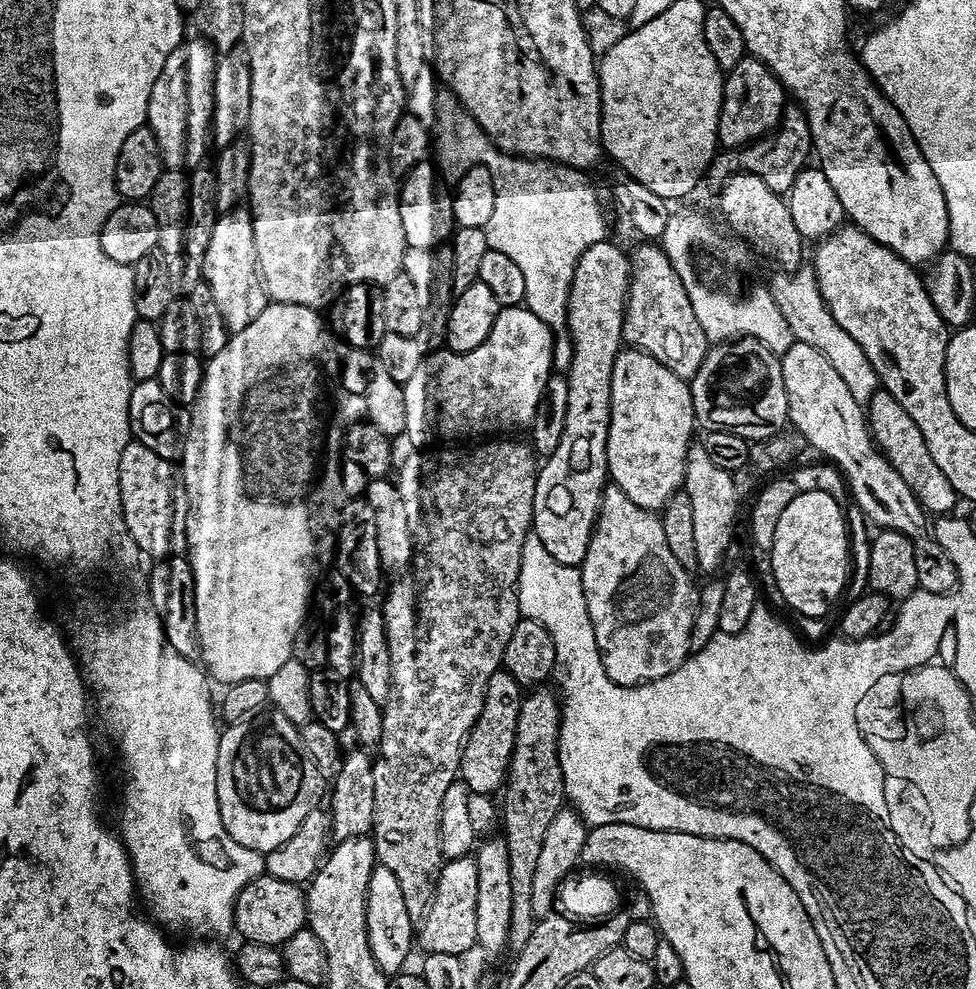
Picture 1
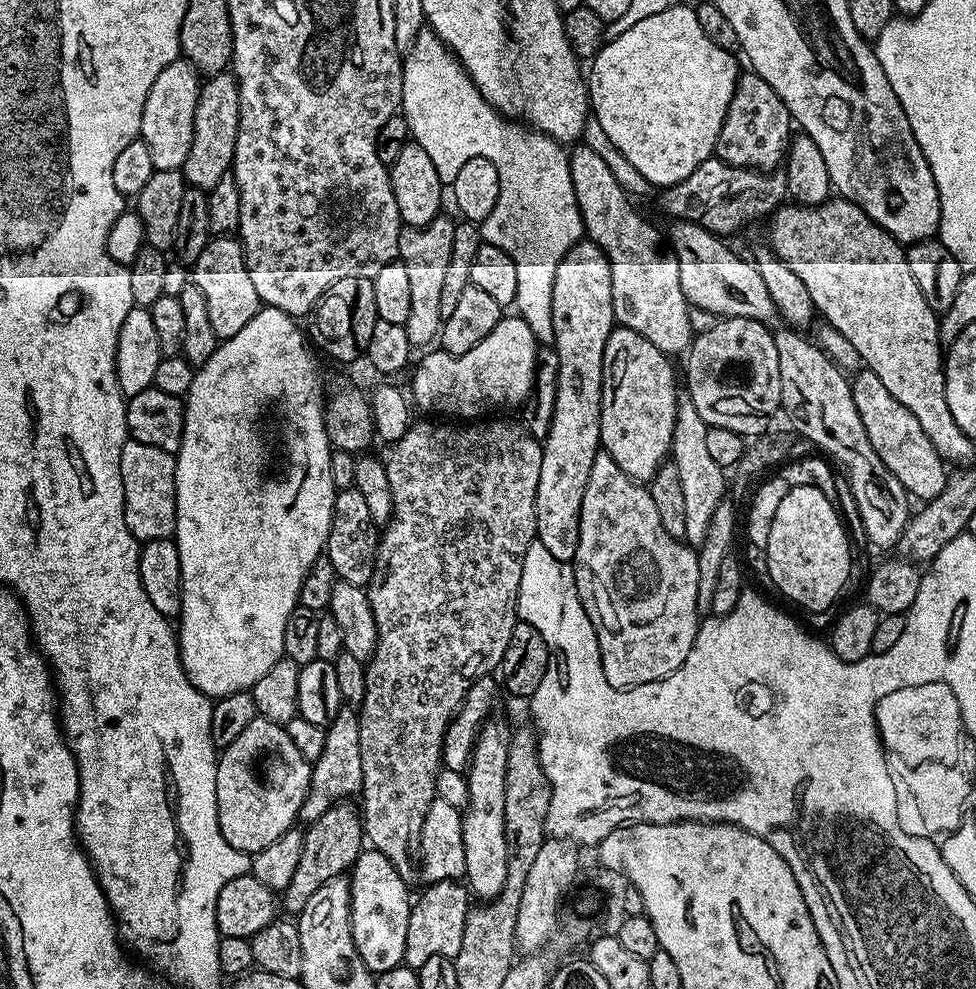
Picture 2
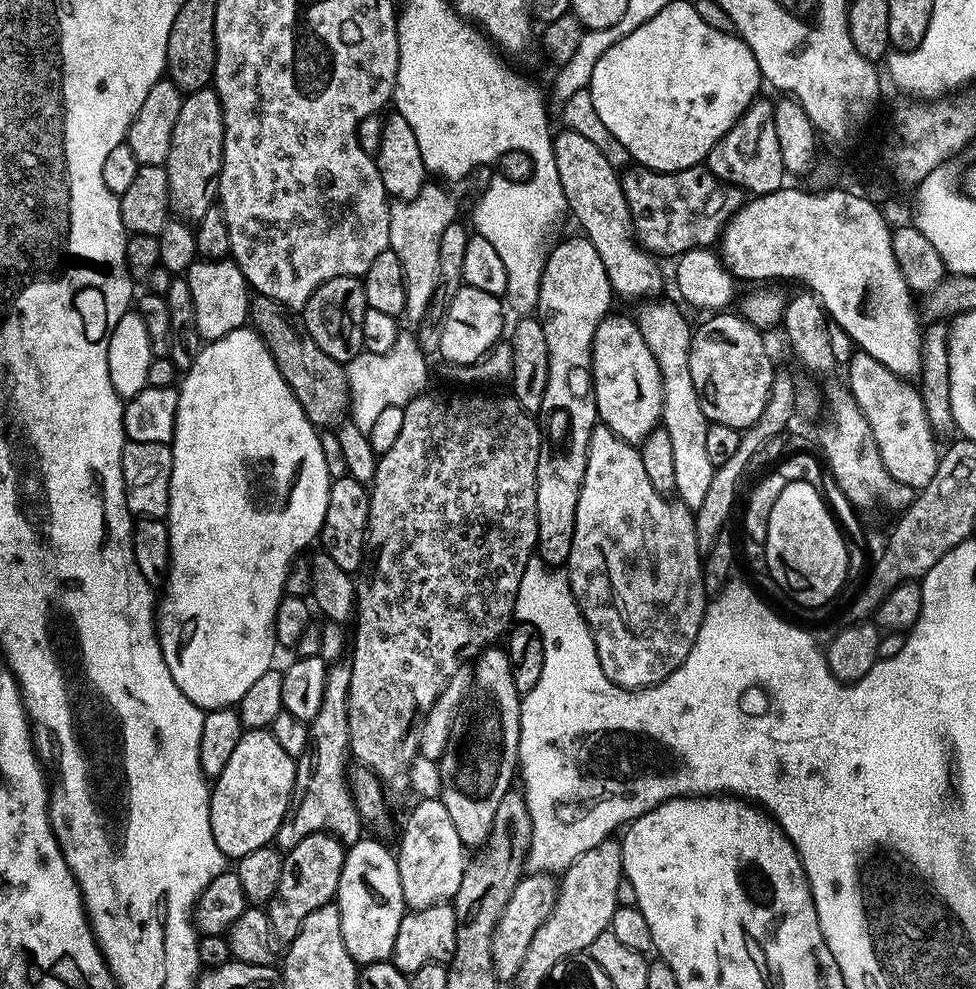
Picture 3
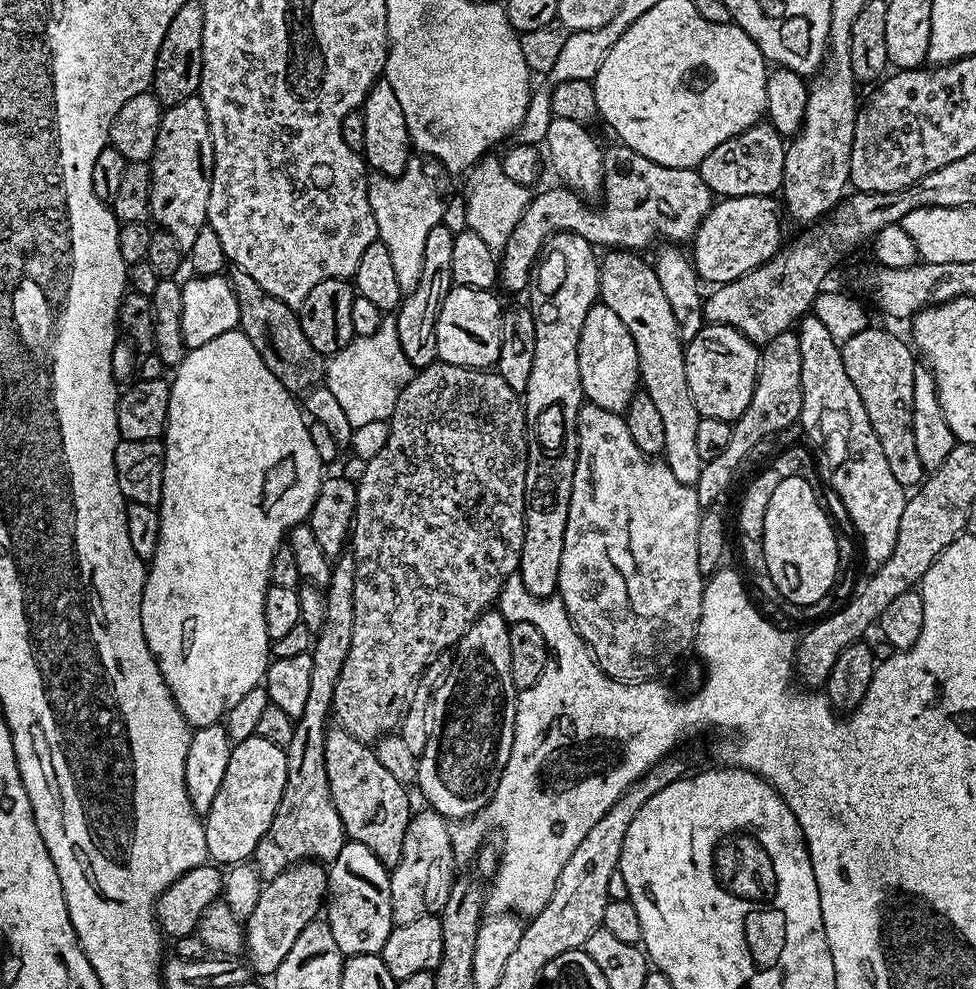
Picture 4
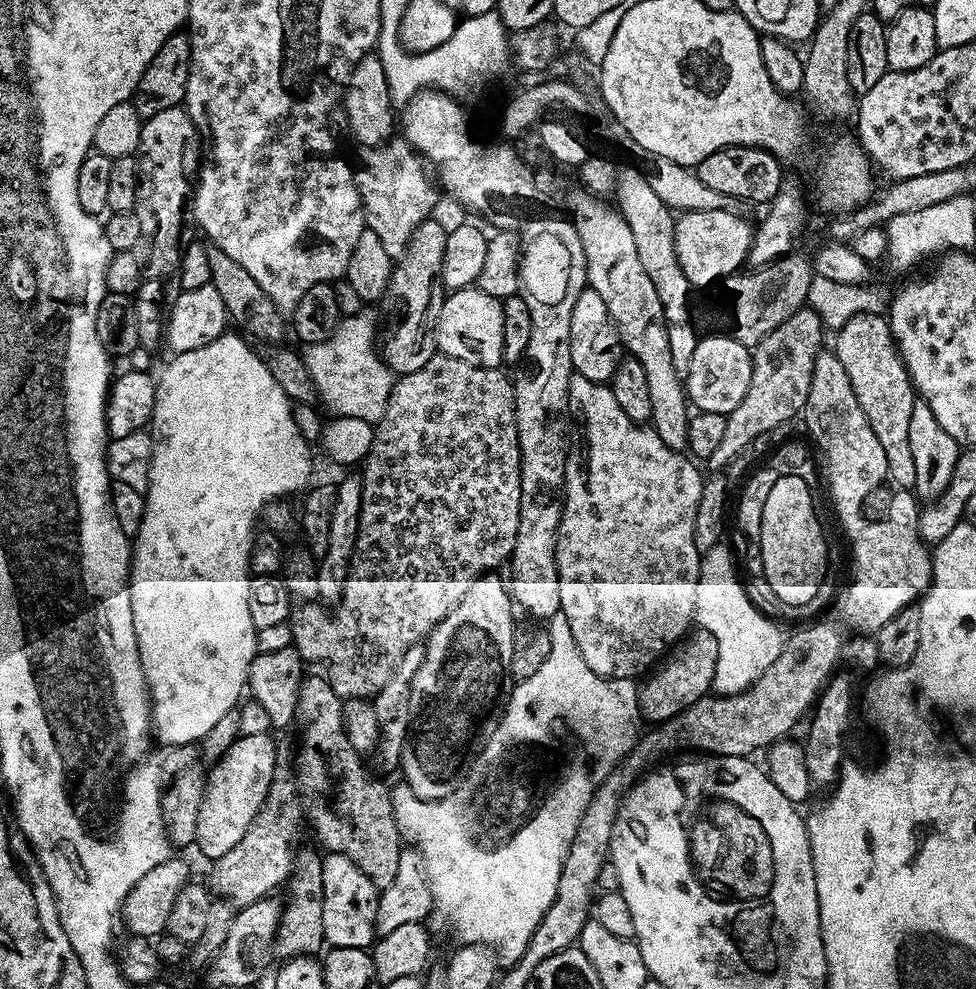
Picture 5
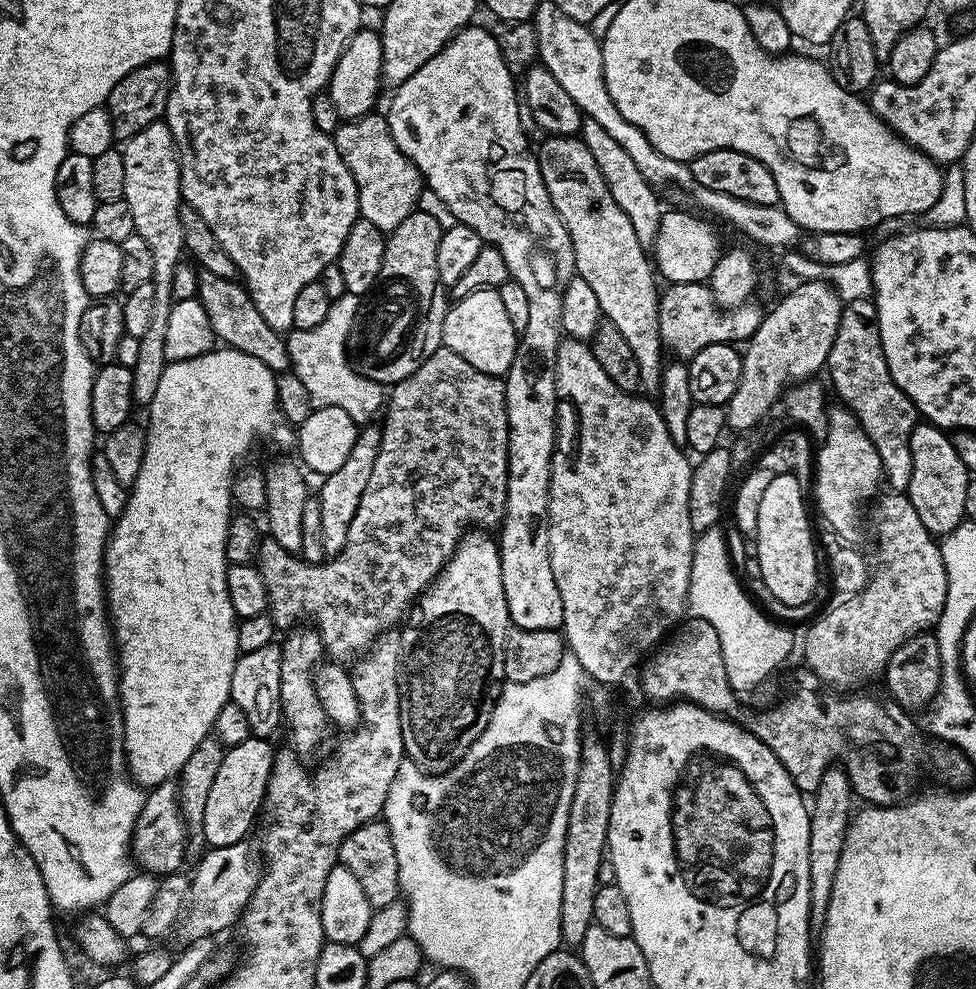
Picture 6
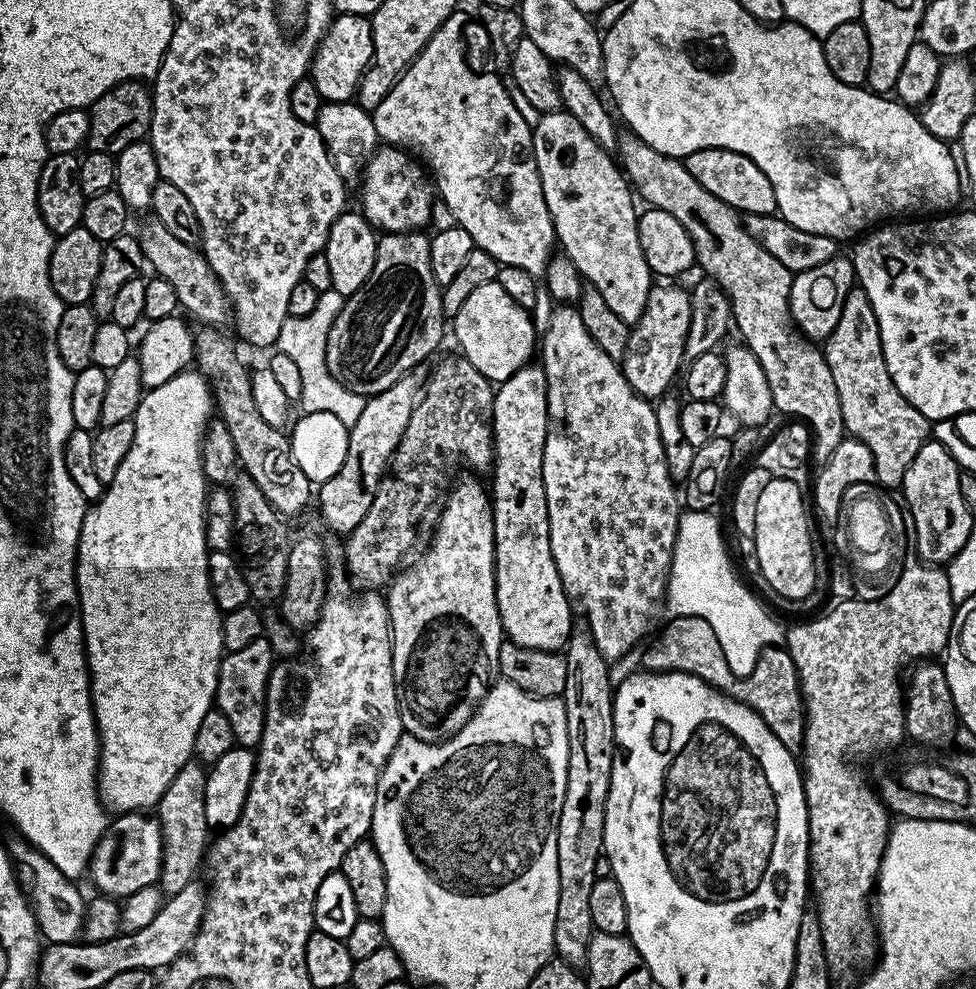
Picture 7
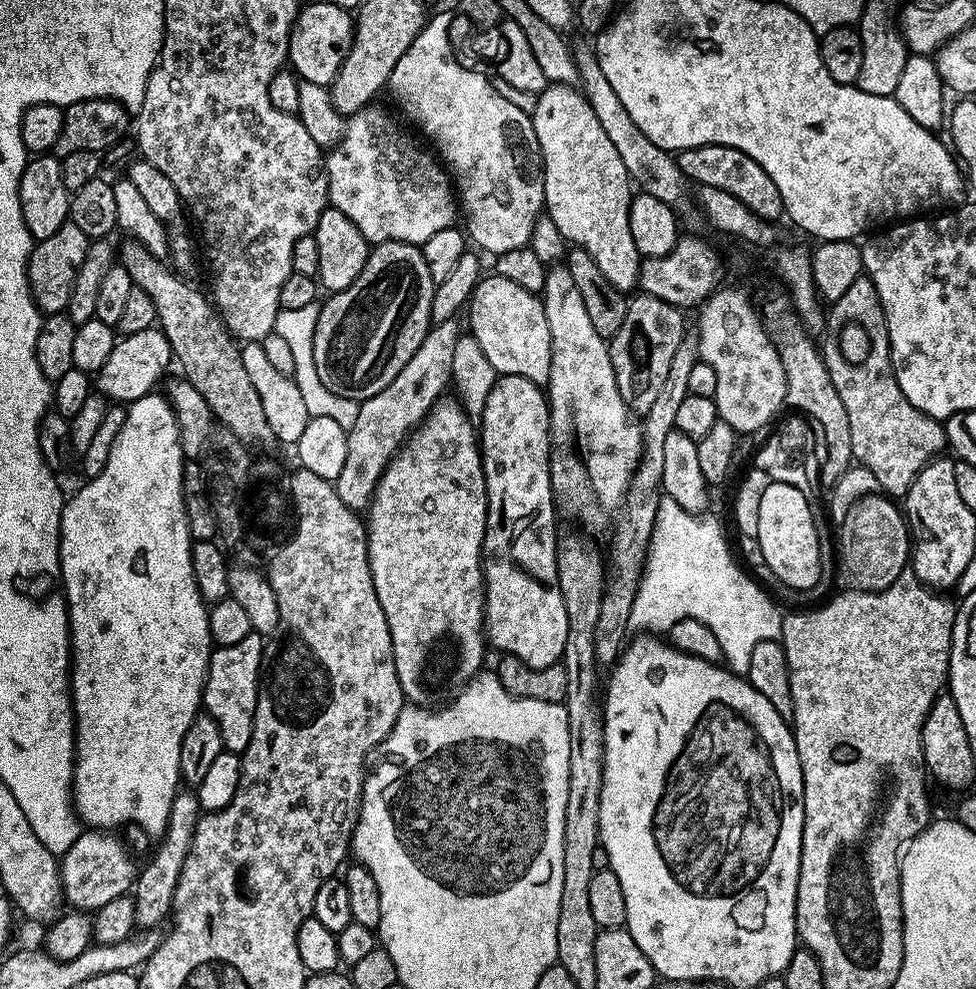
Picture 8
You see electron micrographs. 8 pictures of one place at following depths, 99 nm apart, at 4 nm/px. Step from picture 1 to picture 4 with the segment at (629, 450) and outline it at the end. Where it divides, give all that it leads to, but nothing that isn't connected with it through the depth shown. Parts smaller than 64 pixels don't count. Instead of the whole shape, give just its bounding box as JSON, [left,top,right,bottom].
[578,302,641,412]

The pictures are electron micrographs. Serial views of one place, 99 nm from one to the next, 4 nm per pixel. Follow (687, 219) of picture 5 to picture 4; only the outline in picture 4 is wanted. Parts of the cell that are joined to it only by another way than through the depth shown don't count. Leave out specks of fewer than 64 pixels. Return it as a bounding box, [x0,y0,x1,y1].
[690,196,782,284]

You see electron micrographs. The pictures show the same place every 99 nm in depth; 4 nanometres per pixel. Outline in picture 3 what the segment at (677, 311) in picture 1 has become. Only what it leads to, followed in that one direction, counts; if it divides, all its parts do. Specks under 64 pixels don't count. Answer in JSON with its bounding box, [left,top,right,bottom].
[552,130,664,302]

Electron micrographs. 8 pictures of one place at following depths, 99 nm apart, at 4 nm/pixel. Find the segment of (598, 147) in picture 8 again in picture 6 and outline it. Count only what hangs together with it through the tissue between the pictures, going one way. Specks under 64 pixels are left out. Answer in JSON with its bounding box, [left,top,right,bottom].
[538,136,662,393]

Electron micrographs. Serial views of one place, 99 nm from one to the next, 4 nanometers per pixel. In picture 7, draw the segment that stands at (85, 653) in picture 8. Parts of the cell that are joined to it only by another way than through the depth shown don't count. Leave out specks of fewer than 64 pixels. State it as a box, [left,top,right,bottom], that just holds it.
[76,370,226,813]

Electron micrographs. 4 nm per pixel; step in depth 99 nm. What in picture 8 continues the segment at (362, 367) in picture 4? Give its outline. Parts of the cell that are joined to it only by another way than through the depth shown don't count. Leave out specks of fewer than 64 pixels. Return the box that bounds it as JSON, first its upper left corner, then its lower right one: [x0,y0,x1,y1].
[273,301,361,429]

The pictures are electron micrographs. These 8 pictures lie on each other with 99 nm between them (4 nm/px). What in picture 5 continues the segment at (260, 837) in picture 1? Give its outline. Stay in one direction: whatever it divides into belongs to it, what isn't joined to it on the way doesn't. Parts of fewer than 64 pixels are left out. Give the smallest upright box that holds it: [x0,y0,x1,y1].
[195,735,276,862]

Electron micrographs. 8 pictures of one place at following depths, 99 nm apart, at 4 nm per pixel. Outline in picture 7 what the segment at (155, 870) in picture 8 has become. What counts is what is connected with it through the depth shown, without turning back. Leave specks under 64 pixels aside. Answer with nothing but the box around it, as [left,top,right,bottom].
[158,758,210,897]

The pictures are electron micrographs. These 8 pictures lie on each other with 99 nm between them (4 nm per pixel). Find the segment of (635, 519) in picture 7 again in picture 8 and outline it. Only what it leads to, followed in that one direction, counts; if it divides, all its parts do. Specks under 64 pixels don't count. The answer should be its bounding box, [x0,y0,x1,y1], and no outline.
[542,266,644,533]

